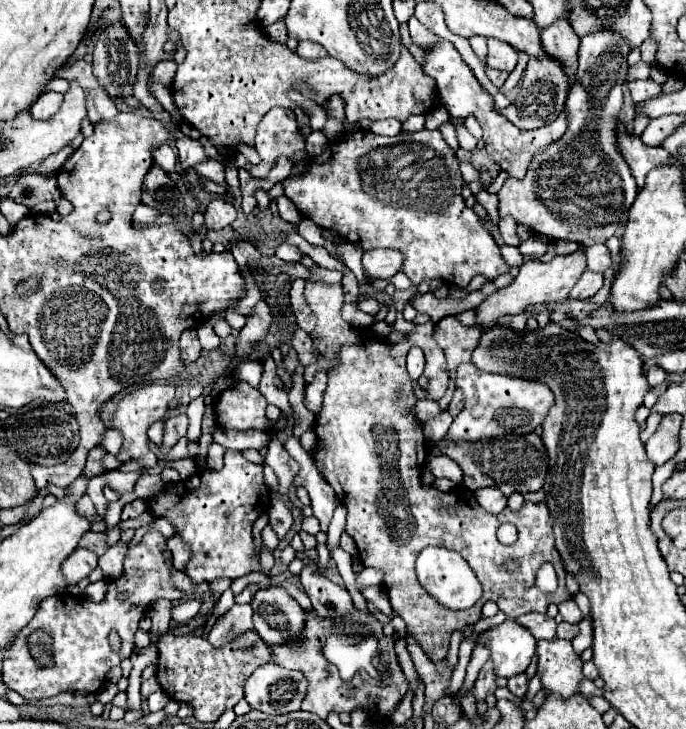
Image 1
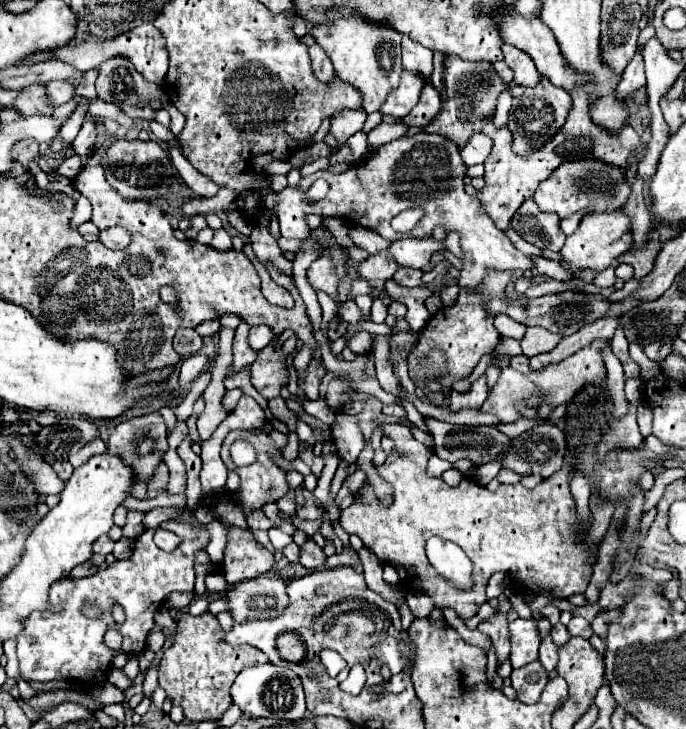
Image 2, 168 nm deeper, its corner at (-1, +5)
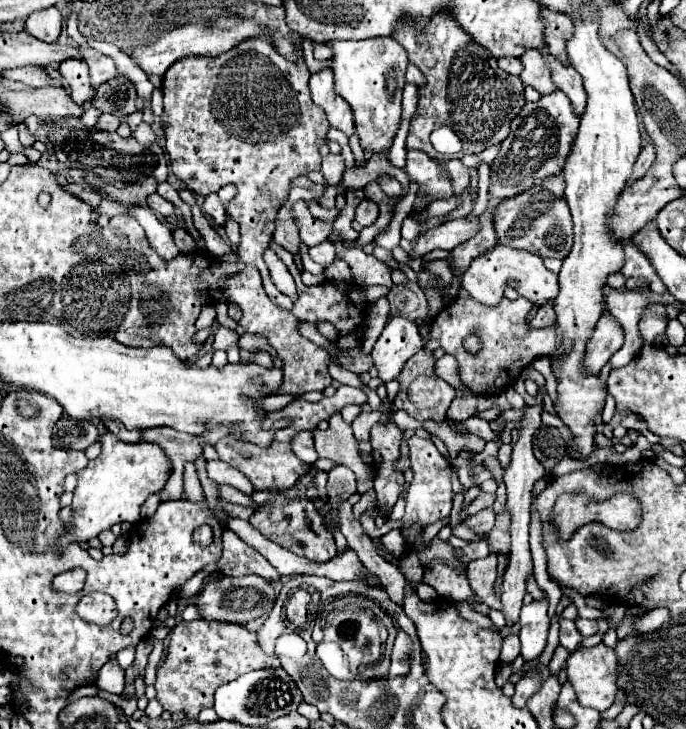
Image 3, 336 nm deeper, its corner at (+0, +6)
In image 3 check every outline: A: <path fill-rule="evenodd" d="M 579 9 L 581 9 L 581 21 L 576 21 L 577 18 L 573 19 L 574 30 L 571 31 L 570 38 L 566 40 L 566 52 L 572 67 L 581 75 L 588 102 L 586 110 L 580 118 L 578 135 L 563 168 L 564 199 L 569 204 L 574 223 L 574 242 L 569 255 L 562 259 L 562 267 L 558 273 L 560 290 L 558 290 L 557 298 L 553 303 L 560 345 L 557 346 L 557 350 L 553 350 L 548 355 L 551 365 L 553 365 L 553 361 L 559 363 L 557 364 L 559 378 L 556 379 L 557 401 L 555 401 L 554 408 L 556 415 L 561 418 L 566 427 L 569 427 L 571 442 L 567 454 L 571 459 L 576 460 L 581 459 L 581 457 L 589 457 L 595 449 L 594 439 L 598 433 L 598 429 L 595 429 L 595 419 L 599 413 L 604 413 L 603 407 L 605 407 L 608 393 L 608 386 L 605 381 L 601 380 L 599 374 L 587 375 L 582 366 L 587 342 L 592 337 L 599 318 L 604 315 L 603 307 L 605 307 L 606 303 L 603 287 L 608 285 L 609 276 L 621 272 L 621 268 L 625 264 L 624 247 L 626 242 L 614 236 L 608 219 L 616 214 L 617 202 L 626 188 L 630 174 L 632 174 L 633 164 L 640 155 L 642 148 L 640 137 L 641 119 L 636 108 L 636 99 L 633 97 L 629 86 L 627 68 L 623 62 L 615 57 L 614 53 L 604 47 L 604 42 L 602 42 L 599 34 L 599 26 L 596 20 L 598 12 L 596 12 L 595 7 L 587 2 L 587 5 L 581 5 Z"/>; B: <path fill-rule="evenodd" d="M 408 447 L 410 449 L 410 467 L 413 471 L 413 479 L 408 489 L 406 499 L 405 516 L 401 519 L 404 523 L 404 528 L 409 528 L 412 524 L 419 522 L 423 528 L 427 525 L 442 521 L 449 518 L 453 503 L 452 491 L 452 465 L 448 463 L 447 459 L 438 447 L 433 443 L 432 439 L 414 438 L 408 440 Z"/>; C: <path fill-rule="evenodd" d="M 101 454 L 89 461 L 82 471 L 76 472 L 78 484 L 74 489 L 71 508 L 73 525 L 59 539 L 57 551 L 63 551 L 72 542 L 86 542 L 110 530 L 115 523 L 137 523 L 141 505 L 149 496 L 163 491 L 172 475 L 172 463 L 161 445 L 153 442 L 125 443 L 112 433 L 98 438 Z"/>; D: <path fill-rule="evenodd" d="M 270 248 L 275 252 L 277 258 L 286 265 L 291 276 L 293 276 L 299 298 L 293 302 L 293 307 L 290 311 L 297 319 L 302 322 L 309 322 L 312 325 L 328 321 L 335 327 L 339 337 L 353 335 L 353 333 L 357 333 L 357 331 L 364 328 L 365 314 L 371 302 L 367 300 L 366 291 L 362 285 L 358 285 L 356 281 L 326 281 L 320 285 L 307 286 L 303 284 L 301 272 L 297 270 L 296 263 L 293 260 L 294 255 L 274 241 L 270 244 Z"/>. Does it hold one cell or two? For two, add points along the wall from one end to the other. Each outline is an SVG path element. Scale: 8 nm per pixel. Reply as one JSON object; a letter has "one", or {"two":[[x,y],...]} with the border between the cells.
{"A":"one","B":"one","C":"one","D":"one"}

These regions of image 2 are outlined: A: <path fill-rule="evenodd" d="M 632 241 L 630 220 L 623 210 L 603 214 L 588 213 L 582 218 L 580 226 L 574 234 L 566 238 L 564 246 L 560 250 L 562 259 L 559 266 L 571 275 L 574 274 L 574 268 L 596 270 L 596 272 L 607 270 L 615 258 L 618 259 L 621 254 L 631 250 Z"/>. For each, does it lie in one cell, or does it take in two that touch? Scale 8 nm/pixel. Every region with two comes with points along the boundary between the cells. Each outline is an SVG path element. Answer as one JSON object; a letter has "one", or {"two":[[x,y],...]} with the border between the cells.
{"A":"one"}

